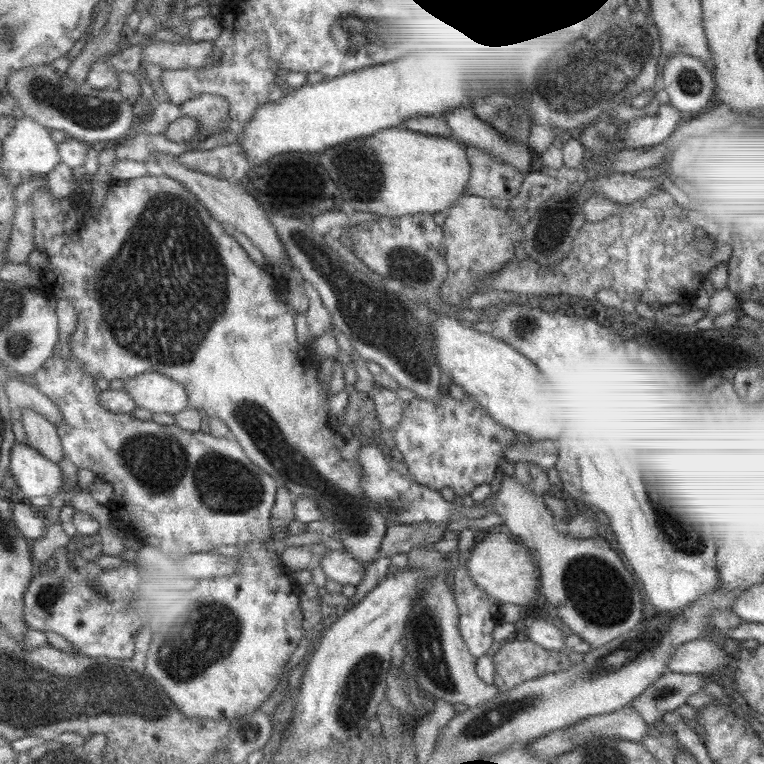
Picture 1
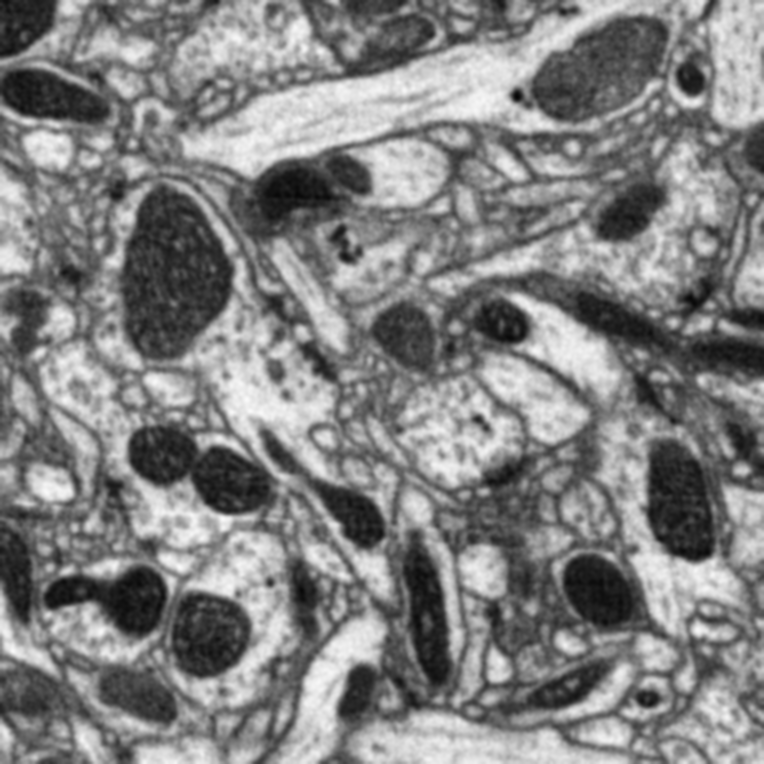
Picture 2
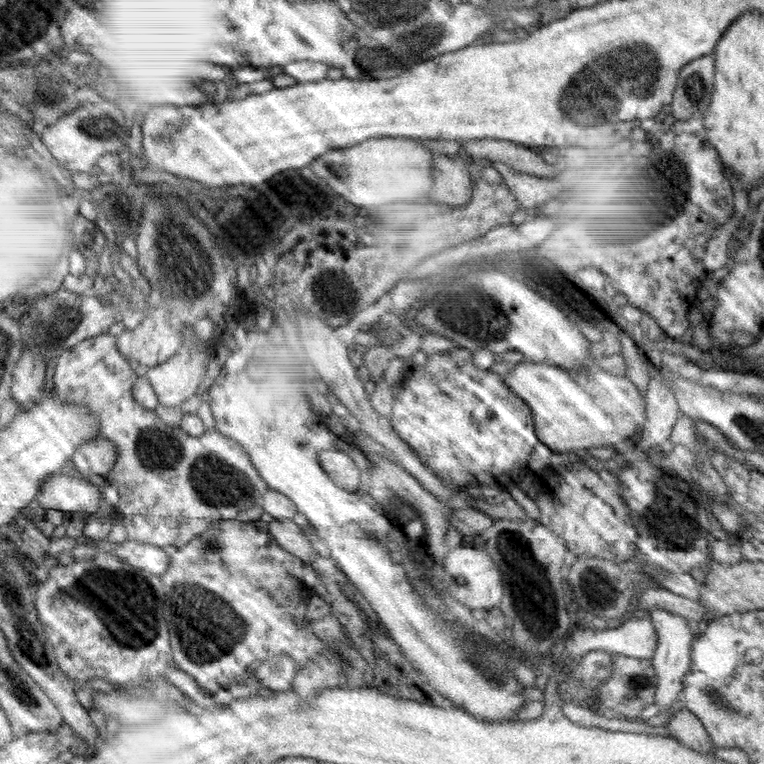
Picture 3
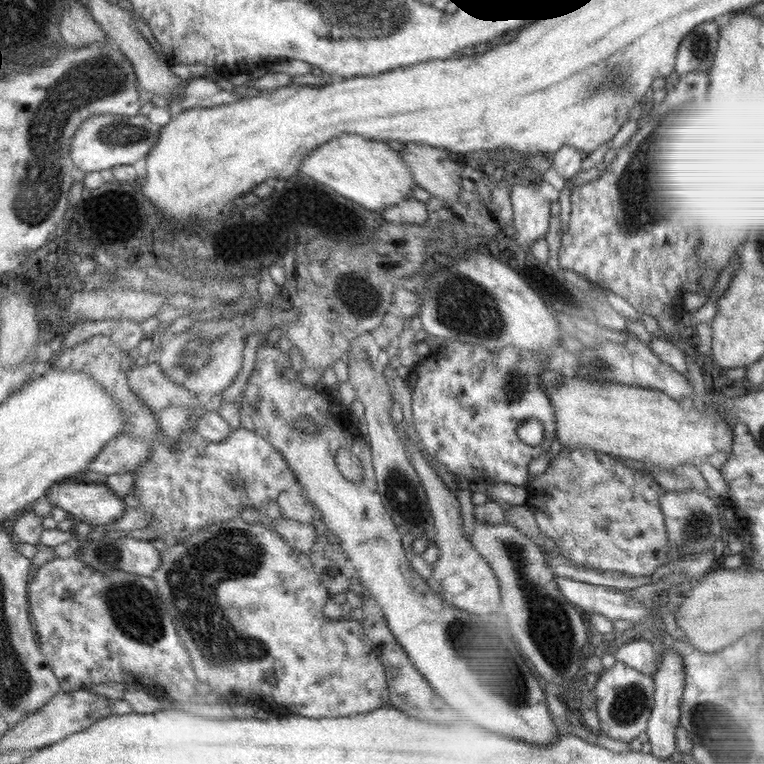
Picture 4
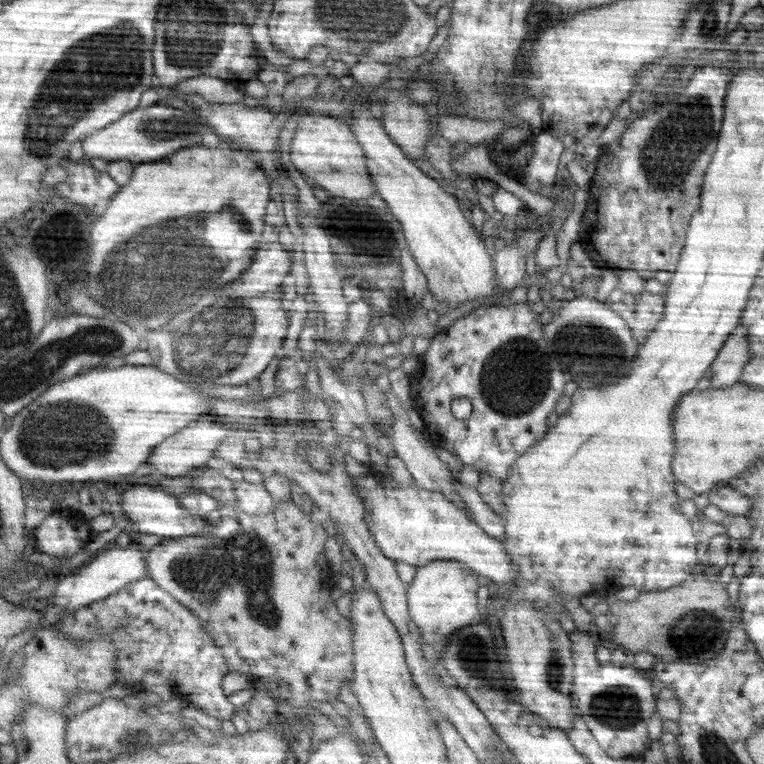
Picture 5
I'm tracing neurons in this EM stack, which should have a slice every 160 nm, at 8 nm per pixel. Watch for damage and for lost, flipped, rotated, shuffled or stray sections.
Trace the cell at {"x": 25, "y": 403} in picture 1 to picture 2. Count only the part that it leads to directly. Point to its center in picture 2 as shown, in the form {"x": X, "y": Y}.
{"x": 79, "y": 439}

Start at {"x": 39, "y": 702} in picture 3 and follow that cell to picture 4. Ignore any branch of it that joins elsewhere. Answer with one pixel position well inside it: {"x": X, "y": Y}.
{"x": 18, "y": 672}

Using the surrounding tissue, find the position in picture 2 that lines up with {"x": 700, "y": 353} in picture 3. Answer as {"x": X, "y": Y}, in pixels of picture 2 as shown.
{"x": 711, "y": 353}

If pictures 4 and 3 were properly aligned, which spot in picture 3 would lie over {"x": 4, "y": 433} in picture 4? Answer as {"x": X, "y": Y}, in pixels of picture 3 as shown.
{"x": 14, "y": 435}

